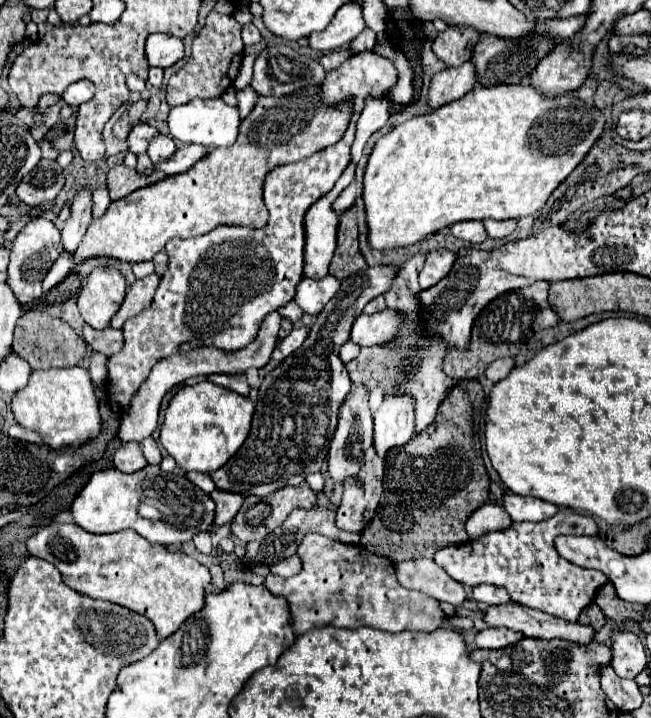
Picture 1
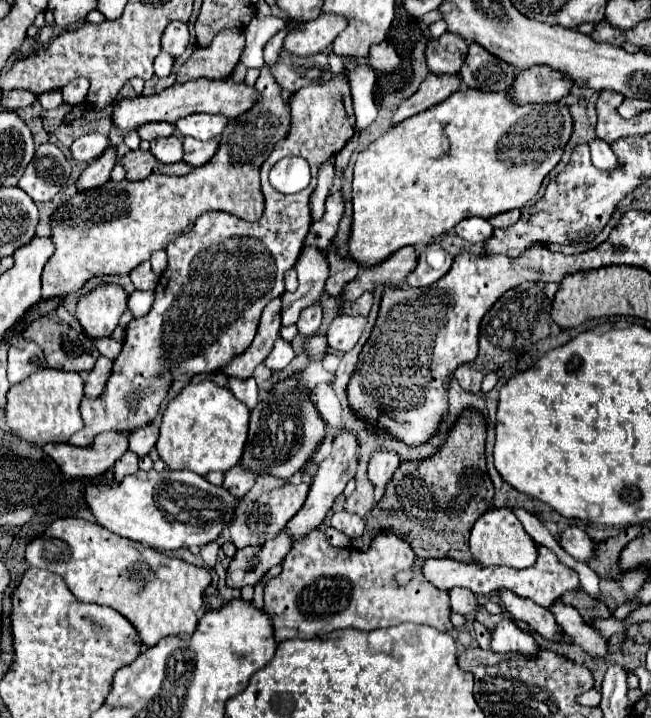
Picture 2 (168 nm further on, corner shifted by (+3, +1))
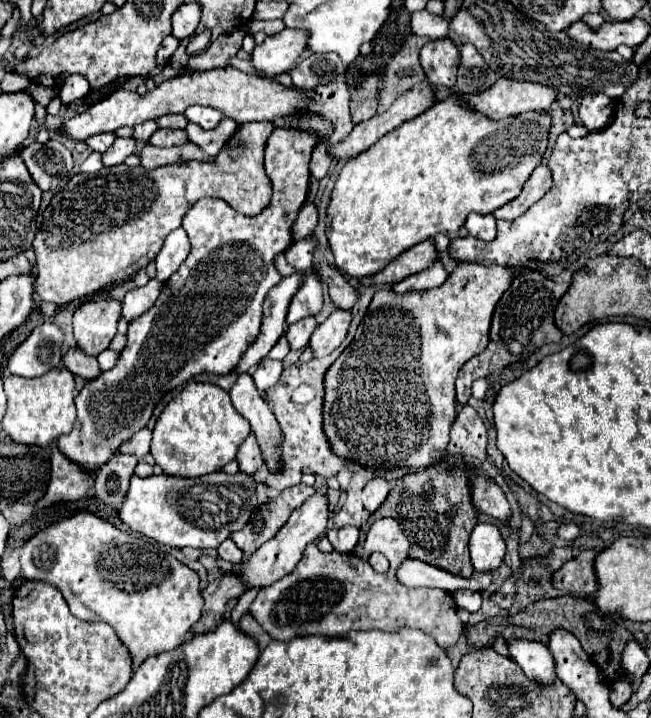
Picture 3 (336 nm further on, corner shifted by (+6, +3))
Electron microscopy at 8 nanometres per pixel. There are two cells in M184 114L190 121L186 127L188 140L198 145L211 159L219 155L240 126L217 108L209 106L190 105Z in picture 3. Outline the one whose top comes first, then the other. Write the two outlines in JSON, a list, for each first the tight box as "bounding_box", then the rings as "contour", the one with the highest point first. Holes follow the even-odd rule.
[{"bounding_box":[184,105,224,130],"contour":[[[190,105],[187,110],[184,111],[187,120],[193,123],[197,123],[201,128],[210,130],[217,127],[221,122],[224,115],[217,108],[203,106],[203,105]]]},{"bounding_box":[186,116,240,159],"contour":[[[224,116],[214,129],[206,130],[197,125],[197,123],[189,122],[186,130],[188,140],[198,145],[212,159],[219,155],[221,149],[238,131],[239,126],[240,124],[237,124],[237,121]]]}]

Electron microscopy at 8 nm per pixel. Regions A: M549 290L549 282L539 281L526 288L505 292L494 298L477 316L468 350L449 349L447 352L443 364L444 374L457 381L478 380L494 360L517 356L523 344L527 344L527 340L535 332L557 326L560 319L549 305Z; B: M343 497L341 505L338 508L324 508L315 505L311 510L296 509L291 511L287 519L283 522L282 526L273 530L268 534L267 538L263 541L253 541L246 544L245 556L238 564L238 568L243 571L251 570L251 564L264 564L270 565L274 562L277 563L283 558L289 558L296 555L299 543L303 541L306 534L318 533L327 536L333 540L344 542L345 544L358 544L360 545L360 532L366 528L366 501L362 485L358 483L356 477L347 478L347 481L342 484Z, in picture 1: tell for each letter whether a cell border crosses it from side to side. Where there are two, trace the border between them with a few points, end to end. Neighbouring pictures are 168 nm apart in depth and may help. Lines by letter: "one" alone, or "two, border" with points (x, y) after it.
A: one
B: two, border (334, 509), (334, 523), (341, 529), (359, 534)

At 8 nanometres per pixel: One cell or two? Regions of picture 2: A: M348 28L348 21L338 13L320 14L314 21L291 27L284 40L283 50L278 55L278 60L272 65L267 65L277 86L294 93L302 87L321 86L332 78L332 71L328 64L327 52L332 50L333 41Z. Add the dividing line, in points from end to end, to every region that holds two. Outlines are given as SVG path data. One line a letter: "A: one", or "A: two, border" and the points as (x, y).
A: two, border (283, 50), (301, 57), (320, 51), (326, 52)

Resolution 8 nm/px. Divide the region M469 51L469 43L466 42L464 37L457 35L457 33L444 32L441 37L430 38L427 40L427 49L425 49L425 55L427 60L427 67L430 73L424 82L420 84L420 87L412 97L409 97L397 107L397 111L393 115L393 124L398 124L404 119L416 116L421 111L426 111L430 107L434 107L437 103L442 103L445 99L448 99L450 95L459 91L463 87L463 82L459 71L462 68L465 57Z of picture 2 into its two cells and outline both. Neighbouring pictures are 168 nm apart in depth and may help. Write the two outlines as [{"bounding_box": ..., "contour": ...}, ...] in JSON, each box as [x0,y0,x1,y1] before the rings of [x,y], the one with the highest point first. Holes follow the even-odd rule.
[{"bounding_box":[427,32,469,75],"contour":[[[444,32],[441,37],[427,40],[427,67],[434,75],[459,74],[468,51],[469,43],[464,37],[457,33]]]},{"bounding_box":[393,73,463,124],"contour":[[[428,73],[418,91],[397,107],[397,111],[393,115],[393,124],[416,116],[421,111],[434,107],[437,103],[442,103],[450,95],[459,91],[461,87],[463,87],[463,82],[459,74],[434,75],[434,73]]]}]

